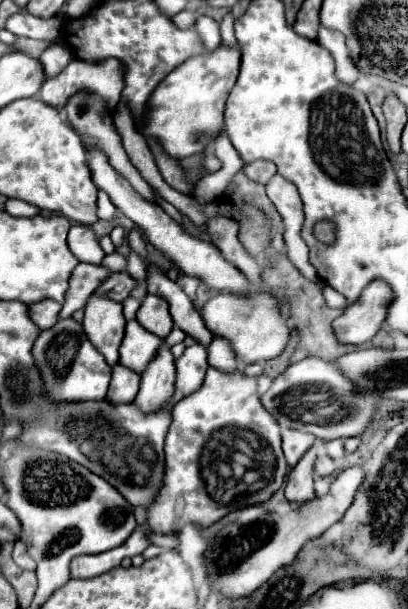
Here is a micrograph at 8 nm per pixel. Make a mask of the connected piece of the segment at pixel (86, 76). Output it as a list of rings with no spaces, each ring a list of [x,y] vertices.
[[[108,58],[104,60],[100,66],[96,64],[86,64],[86,62],[78,62],[78,60],[72,60],[62,72],[58,72],[56,76],[48,76],[42,84],[42,90],[40,90],[40,98],[42,102],[54,106],[54,108],[62,108],[74,94],[78,92],[86,92],[86,94],[96,94],[100,96],[100,100],[104,100],[106,108],[110,112],[116,110],[116,104],[120,100],[120,90],[122,90],[122,64]]]

